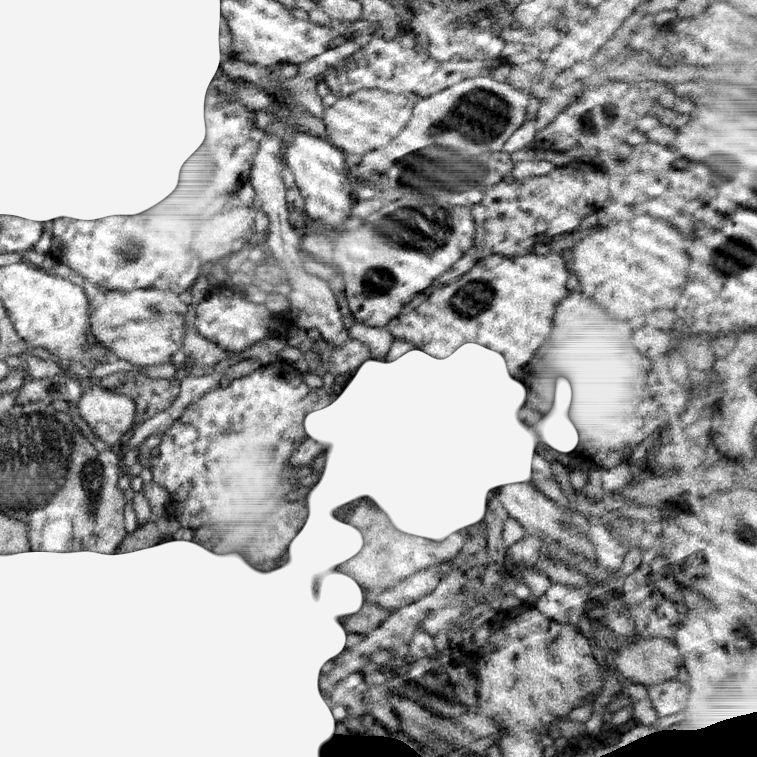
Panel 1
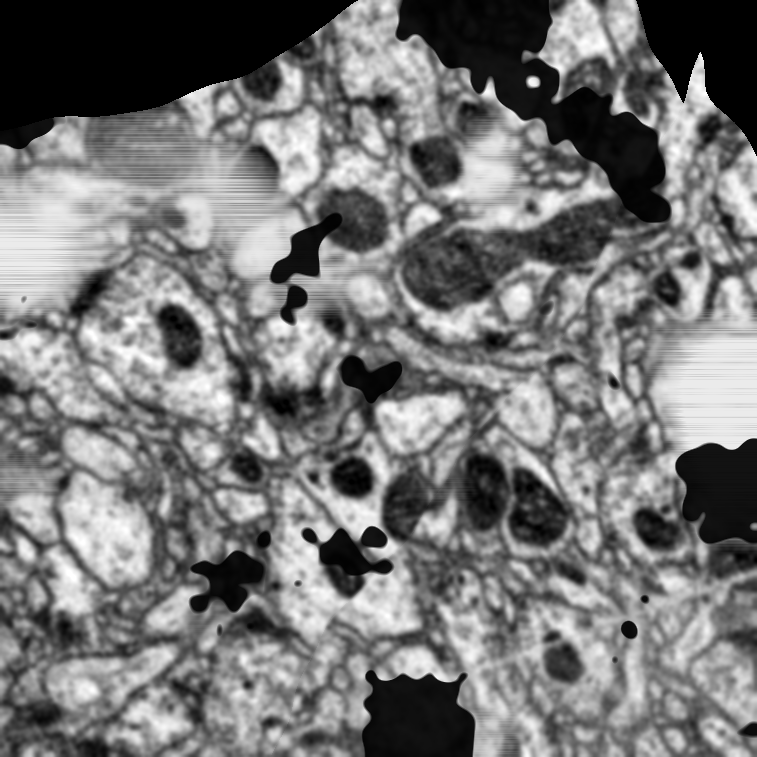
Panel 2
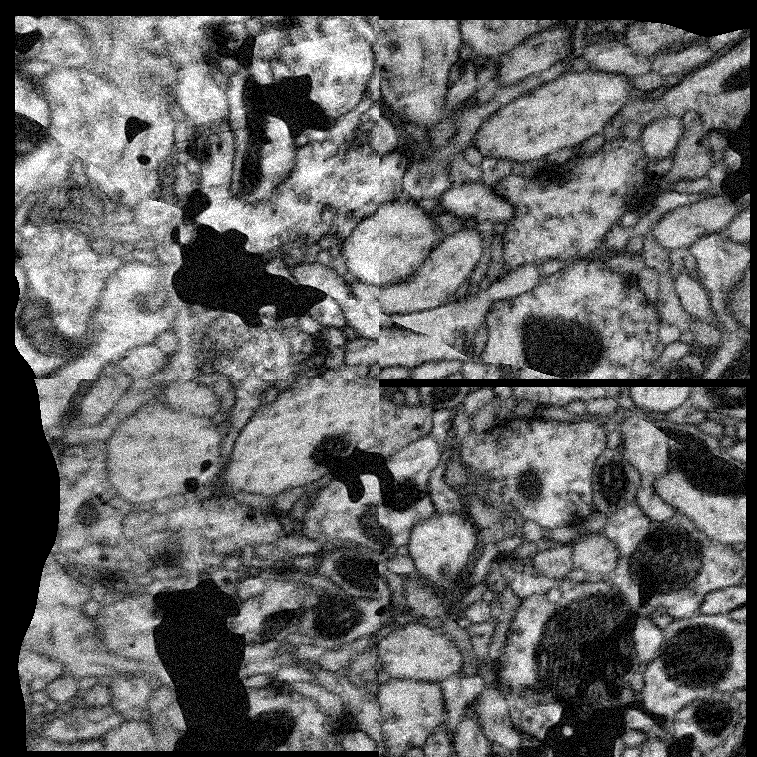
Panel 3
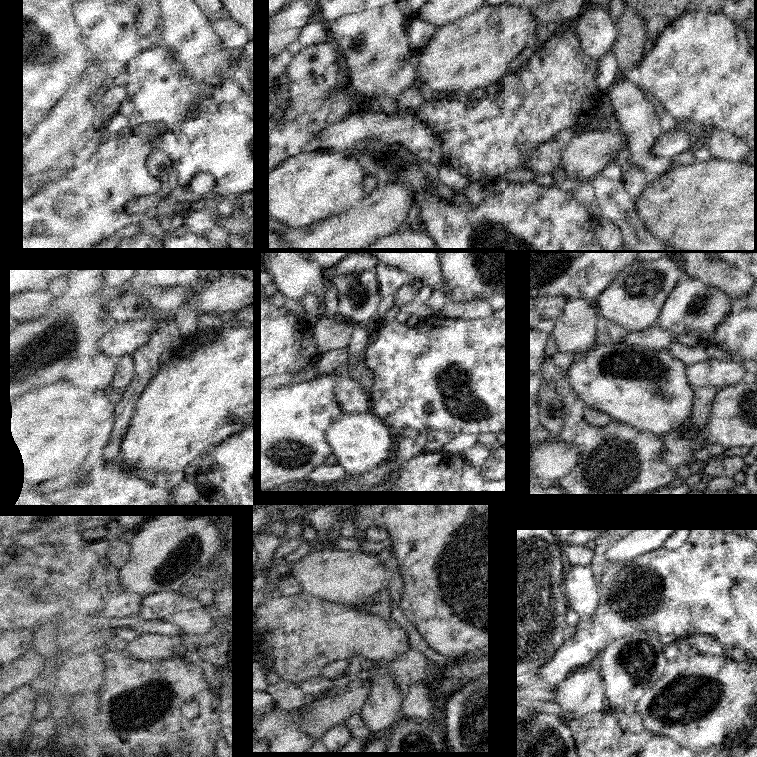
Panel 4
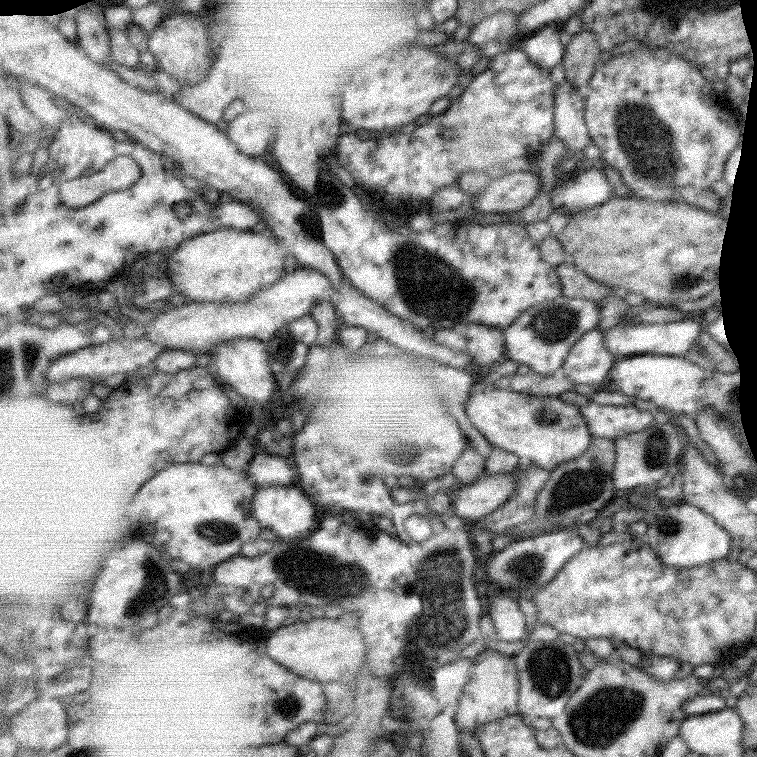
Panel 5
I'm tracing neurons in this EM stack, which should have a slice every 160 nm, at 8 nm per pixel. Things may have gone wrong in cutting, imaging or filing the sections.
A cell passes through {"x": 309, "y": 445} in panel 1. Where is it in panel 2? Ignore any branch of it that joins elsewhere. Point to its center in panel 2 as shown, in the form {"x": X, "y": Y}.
{"x": 203, "y": 447}

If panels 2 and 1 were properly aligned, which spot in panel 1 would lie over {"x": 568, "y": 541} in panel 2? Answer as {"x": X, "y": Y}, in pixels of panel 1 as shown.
{"x": 497, "y": 89}

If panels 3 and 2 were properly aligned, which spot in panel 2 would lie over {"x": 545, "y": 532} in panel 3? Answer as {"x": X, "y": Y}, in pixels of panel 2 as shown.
{"x": 356, "y": 340}

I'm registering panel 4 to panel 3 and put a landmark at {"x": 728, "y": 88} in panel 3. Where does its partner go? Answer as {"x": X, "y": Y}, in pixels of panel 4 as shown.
{"x": 656, "y": 3}

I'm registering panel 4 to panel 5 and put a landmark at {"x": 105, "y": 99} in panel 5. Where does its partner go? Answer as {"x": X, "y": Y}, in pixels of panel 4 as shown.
{"x": 174, "y": 36}

